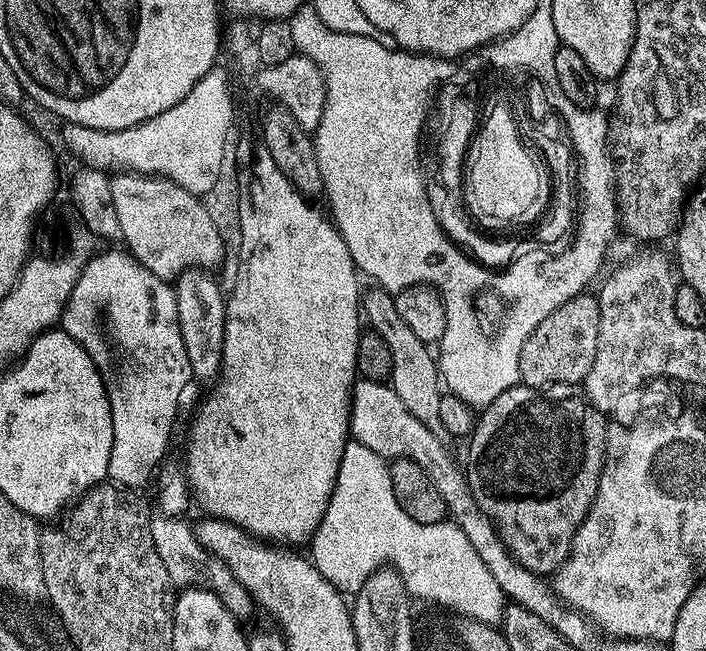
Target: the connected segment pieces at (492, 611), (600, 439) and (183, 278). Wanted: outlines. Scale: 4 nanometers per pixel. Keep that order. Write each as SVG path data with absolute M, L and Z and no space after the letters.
M353 440L345 444L330 502L310 541L310 547L312 547L310 559L316 569L342 594L355 594L374 571L389 564L400 571L405 583L410 585L414 592L438 598L468 614L480 616L484 620L490 620L499 625L504 613L506 597L490 570L487 569L486 562L475 553L474 546L467 540L461 528L450 520L420 523L417 519L411 518L394 494L390 468L389 461L374 453L374 450L370 450L368 446L362 446L361 443Z
M515 387L497 391L488 400L493 399L488 409L479 413L476 430L470 437L466 475L478 506L492 519L509 552L526 570L552 574L568 561L576 532L598 494L610 427L604 421L605 413L587 399L568 396L565 400L551 400L551 395L543 391Z
M203 267L187 268L174 280L176 289L176 301L178 302L178 326L182 330L182 342L186 342L186 358L190 358L190 370L192 379L198 385L215 385L222 376L224 366L224 319L226 318L225 293L220 293L216 280L211 276L211 271Z

